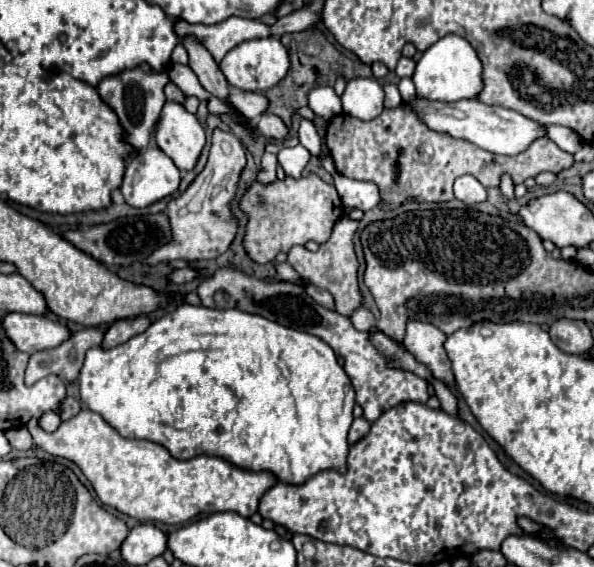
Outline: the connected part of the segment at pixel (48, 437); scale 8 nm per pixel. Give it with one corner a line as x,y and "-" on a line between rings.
81,410
51,434
41,430
35,420
29,422
27,428
33,434
35,446
53,456
73,460
87,476
103,504
113,506
135,520
183,524
197,514
225,510
253,516
261,496
277,484
277,478
271,472
243,470
217,456
197,456
181,462
161,444
123,438
109,422
91,410

